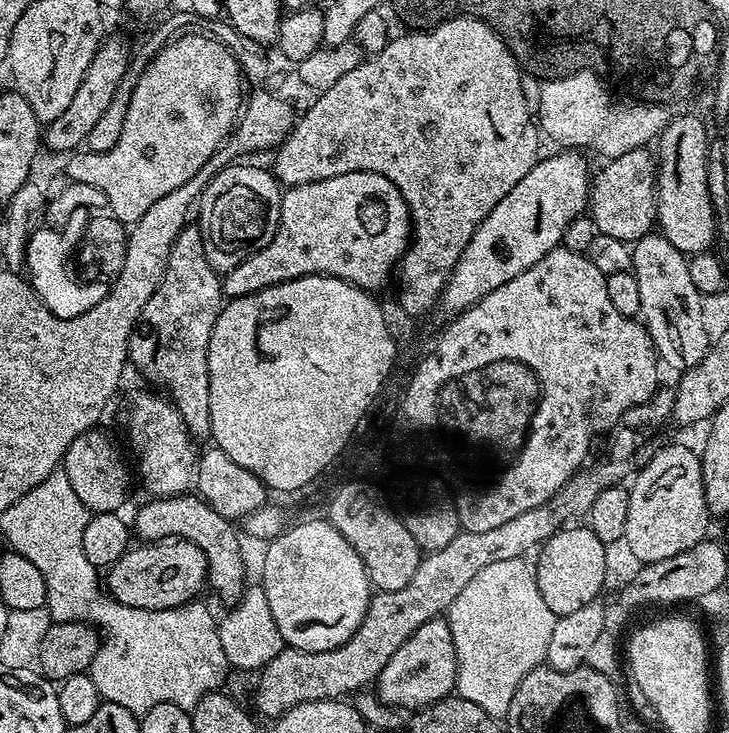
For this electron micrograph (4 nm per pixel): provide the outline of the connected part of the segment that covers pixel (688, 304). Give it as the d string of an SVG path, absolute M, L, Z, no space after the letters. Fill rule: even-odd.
M653 230L648 235L635 241L631 245L632 266L631 272L638 278L638 299L642 301L640 316L645 328L648 329L652 345L656 348L657 357L664 360L672 368L683 370L693 368L708 352L710 335L708 336L708 324L704 321L704 304L701 292L698 291L690 280L688 269L689 257L679 252L670 242L661 236L659 231Z

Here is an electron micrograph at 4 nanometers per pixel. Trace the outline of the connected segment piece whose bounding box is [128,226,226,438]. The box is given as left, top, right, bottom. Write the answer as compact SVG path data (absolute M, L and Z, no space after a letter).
M186 226L178 238L174 238L174 246L170 246L166 274L162 274L154 298L150 298L142 309L128 343L131 367L136 367L152 383L149 385L159 386L167 393L178 414L182 414L189 432L196 438L207 437L212 430L208 351L214 322L225 303L221 273L210 266L210 258L206 258L204 233L199 227Z

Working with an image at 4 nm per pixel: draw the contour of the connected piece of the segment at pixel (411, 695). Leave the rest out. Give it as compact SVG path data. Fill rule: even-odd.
M437 618L435 620L428 620L425 624L420 624L414 630L414 634L408 636L406 642L402 642L402 646L398 646L398 650L394 650L394 654L386 662L386 666L382 666L380 677L374 682L374 688L380 691L380 700L384 704L389 704L392 708L408 708L407 710L415 710L418 708L425 708L427 704L433 704L439 700L444 700L447 696L453 695L456 687L456 675L458 674L458 654L456 653L456 643L454 642L454 634L450 632L450 626L447 619Z

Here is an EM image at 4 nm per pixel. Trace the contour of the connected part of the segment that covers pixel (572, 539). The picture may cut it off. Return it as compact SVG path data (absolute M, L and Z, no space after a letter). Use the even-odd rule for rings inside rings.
M569 526L555 532L547 542L540 545L535 553L534 567L538 590L542 590L542 598L546 606L556 617L574 614L576 610L594 603L605 591L606 550L598 534L594 534L587 526Z

